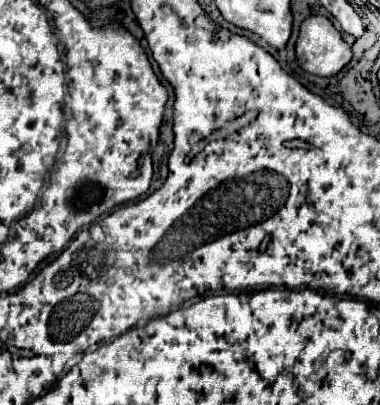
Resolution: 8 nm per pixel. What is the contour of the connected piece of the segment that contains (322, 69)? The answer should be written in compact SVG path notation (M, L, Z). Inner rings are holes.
M310 16L300 26L296 60L306 72L330 78L352 60L352 48L326 16Z

